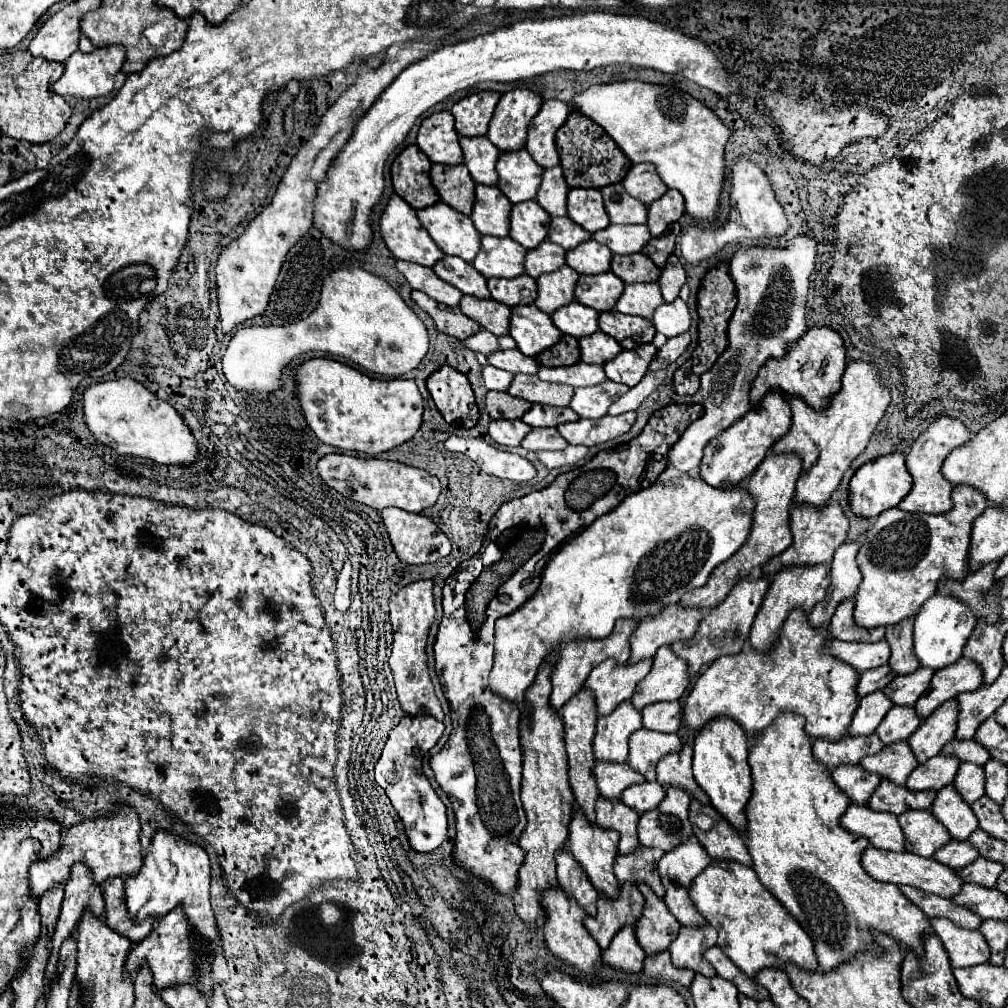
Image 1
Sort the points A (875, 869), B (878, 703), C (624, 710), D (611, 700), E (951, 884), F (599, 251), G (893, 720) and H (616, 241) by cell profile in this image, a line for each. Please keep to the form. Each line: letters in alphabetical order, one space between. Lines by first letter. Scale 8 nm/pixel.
A E
B
C
D
F
G
H

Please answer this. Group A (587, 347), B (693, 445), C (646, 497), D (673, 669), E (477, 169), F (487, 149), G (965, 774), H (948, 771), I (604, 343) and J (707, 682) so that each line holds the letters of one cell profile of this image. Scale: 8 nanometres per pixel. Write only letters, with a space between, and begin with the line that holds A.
A I
B
C
D
E F
G
H
J

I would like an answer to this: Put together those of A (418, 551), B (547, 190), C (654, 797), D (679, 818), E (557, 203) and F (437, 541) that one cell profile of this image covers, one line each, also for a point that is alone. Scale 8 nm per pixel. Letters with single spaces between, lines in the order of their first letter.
A F
B E
C
D

